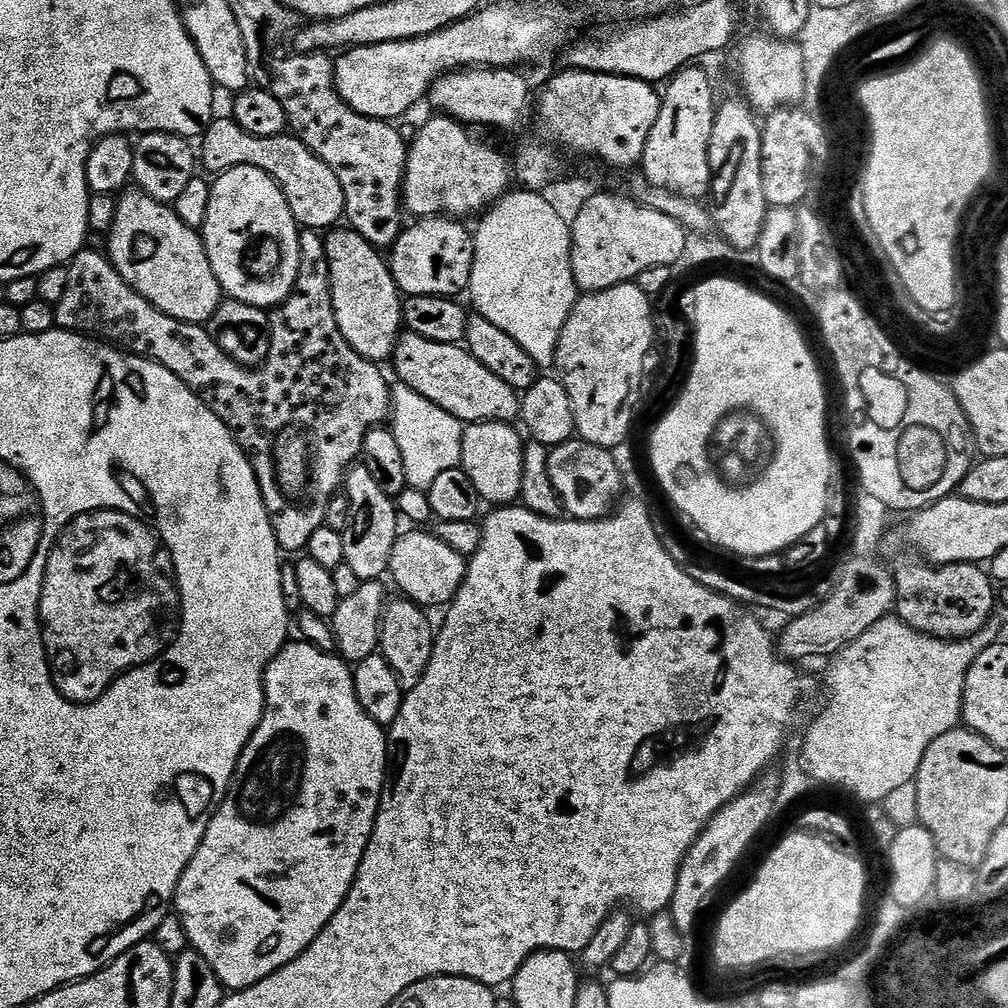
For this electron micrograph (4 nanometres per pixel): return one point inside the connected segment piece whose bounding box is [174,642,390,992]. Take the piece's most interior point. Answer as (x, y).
(280, 856)

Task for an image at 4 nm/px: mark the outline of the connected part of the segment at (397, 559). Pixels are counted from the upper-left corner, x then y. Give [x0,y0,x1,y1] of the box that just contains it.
[388,531,468,610]

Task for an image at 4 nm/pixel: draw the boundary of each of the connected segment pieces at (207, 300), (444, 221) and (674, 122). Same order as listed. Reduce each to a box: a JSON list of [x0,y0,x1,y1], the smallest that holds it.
[[106,190,222,326],[390,218,474,297],[642,66,717,201]]

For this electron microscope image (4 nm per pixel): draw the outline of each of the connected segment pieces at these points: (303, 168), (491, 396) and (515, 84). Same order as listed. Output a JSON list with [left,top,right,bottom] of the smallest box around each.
[[198,118,346,230],[390,331,521,425],[427,67,534,132]]

